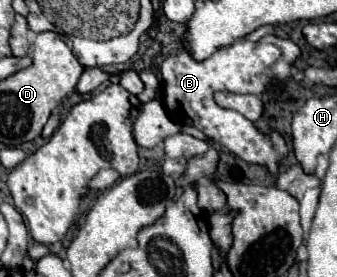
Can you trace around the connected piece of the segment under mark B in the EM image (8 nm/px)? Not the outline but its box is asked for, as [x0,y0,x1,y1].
[160,36,300,174]

